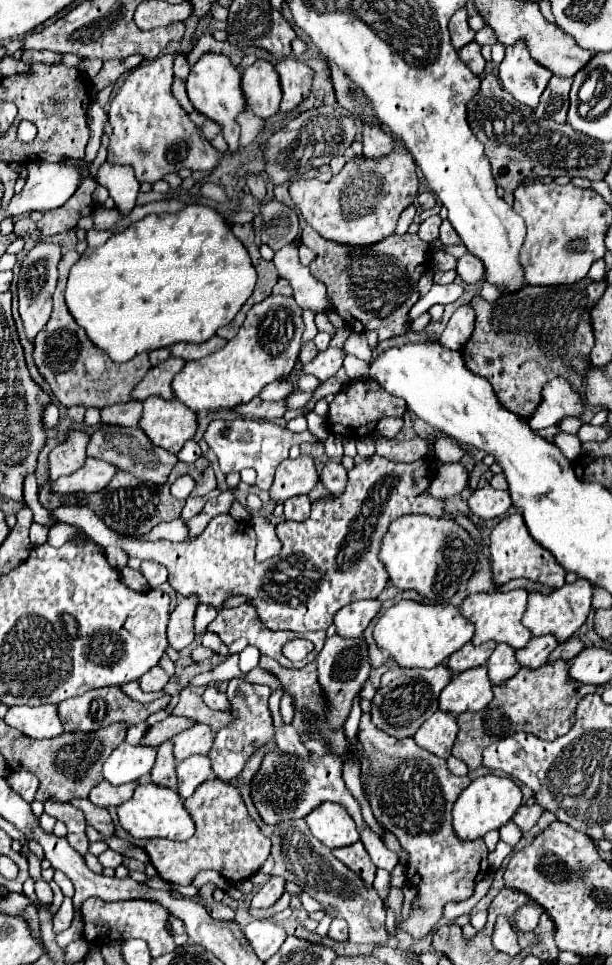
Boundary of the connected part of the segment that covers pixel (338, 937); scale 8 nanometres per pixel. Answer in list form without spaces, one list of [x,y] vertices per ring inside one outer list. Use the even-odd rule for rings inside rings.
[[[334,918],[332,924],[330,924],[330,930],[328,930],[328,938],[334,940],[334,942],[346,942],[348,940],[348,926],[344,920],[340,918]]]

